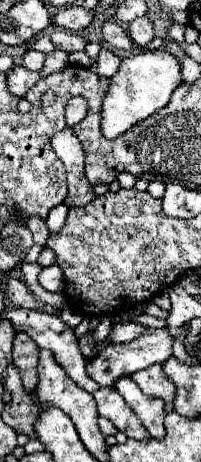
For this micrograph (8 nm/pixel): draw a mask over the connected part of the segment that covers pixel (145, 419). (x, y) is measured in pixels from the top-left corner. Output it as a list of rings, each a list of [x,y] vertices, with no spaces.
[[[121,377],[115,383],[115,389],[123,395],[127,405],[139,415],[141,423],[145,425],[145,429],[149,431],[151,437],[155,437],[155,439],[165,437],[165,427],[163,427],[165,401],[163,399],[149,399],[147,395],[143,395],[131,377]]]

